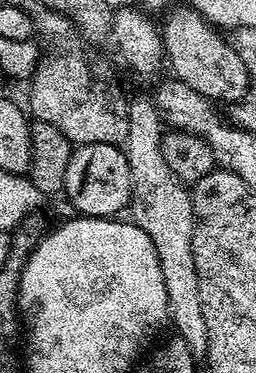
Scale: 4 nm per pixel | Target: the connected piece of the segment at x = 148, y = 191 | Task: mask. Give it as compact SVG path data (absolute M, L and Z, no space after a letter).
M133 99L128 105L128 133L123 142L124 157L132 171L131 223L137 224L154 242L158 262L162 266L162 278L166 282L168 320L177 328L179 339L190 346L192 355L207 357L208 335L206 318L202 318L202 298L198 298L198 270L194 270L192 231L192 193L170 170L162 154L162 138L166 131L160 112L151 99Z

